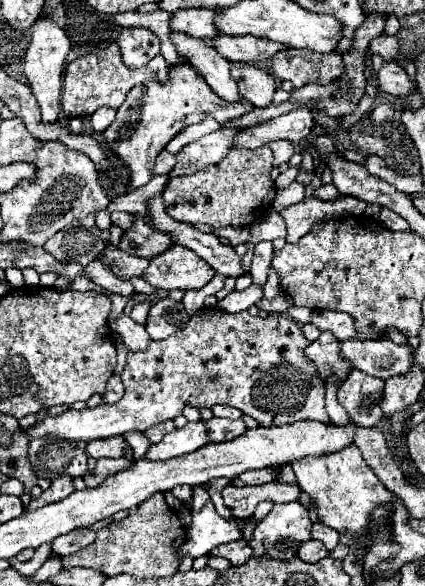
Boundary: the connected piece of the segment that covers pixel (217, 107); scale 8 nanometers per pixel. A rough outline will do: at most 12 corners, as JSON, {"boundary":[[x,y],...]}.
{"boundary":[[182,62],[168,84],[134,86],[104,140],[150,182],[156,154],[182,128],[252,110],[226,102]]}

